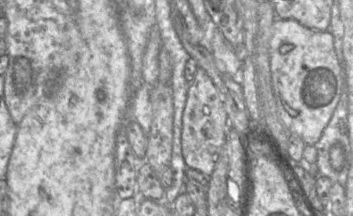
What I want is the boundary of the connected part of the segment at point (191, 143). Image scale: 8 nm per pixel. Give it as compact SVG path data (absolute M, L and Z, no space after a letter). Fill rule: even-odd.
M198 67L194 80L189 83L182 117L181 147L186 166L209 177L226 142L228 129L230 123L219 91L208 74Z

